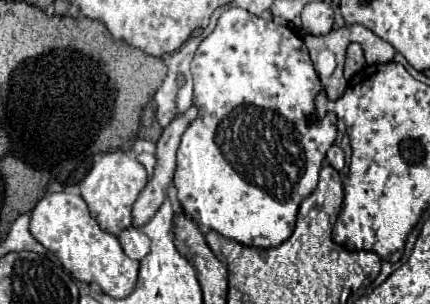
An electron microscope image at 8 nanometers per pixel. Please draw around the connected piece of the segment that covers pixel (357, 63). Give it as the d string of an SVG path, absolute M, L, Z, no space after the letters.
M350 44L348 52L346 52L346 66L344 66L344 76L350 78L352 74L360 72L366 66L364 62L364 52L360 44Z

